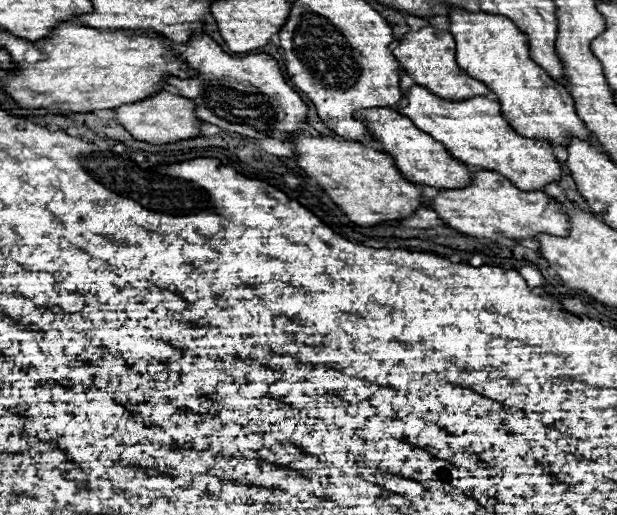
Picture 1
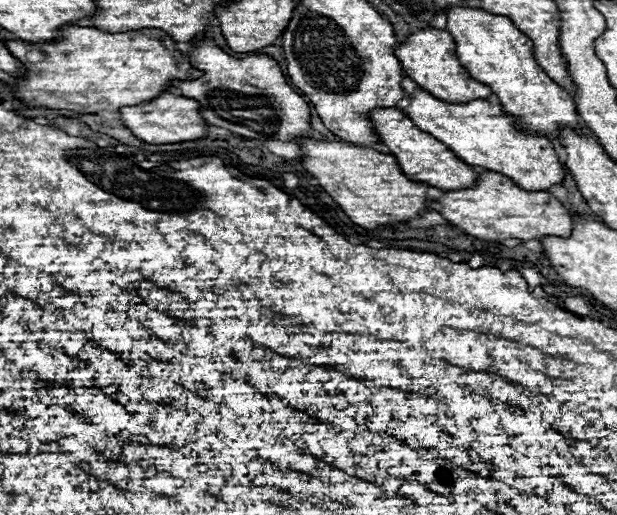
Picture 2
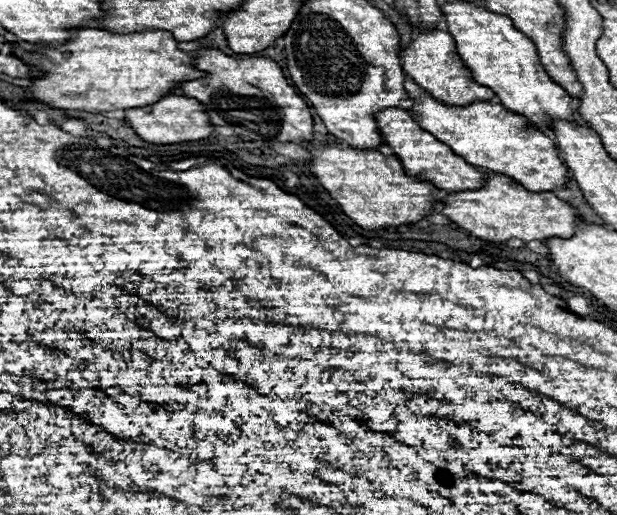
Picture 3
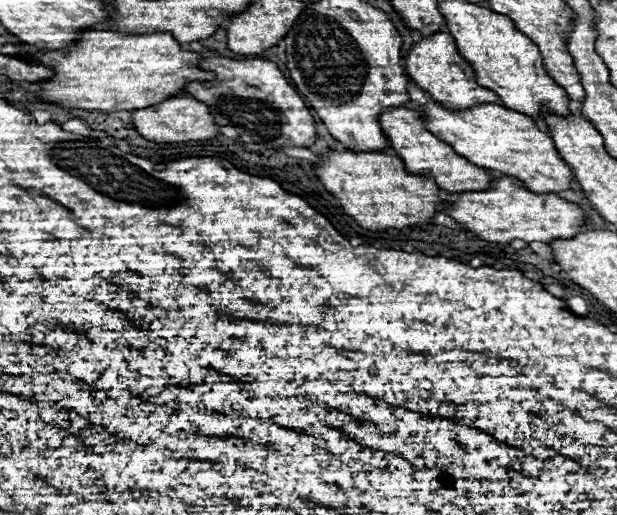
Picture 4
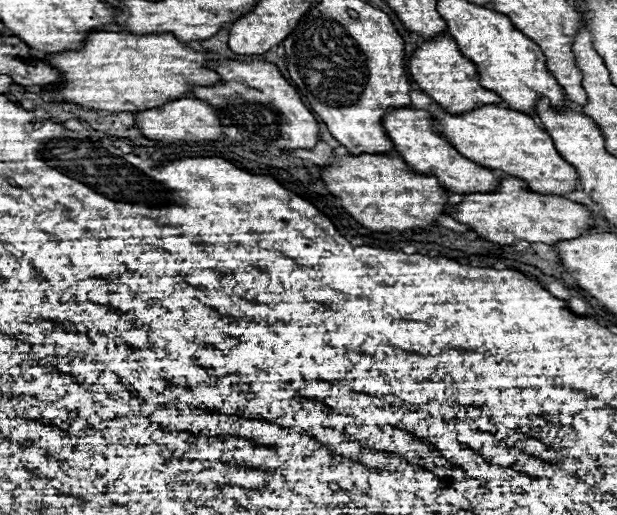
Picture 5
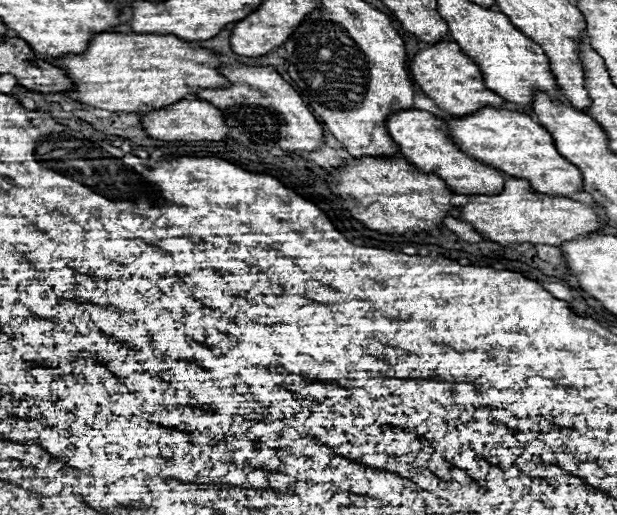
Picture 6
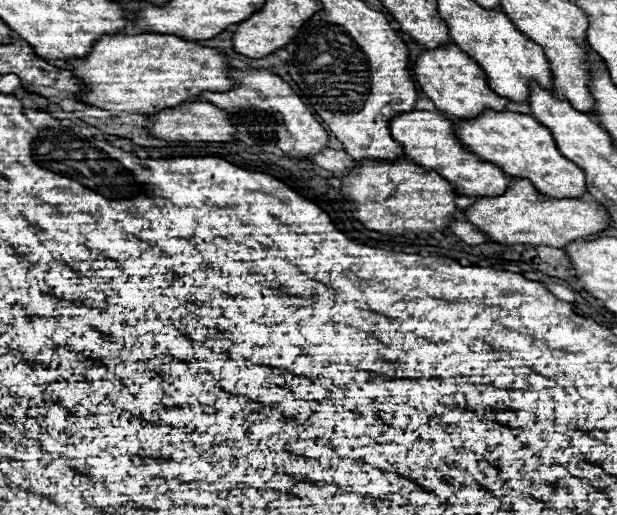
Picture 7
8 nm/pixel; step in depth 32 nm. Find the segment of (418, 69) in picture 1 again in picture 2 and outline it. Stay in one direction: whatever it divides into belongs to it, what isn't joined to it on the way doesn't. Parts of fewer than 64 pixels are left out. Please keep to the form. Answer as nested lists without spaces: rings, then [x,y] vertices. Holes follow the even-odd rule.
[[[424,28],[420,32],[410,34],[408,40],[394,50],[394,54],[400,60],[404,74],[410,76],[420,88],[428,90],[432,96],[436,96],[440,100],[462,104],[462,102],[468,102],[474,98],[488,98],[492,94],[492,90],[488,86],[476,82],[474,78],[470,78],[470,74],[460,66],[454,48],[456,48],[456,44],[454,44],[454,38],[450,36],[450,32],[438,30],[438,28]]]

